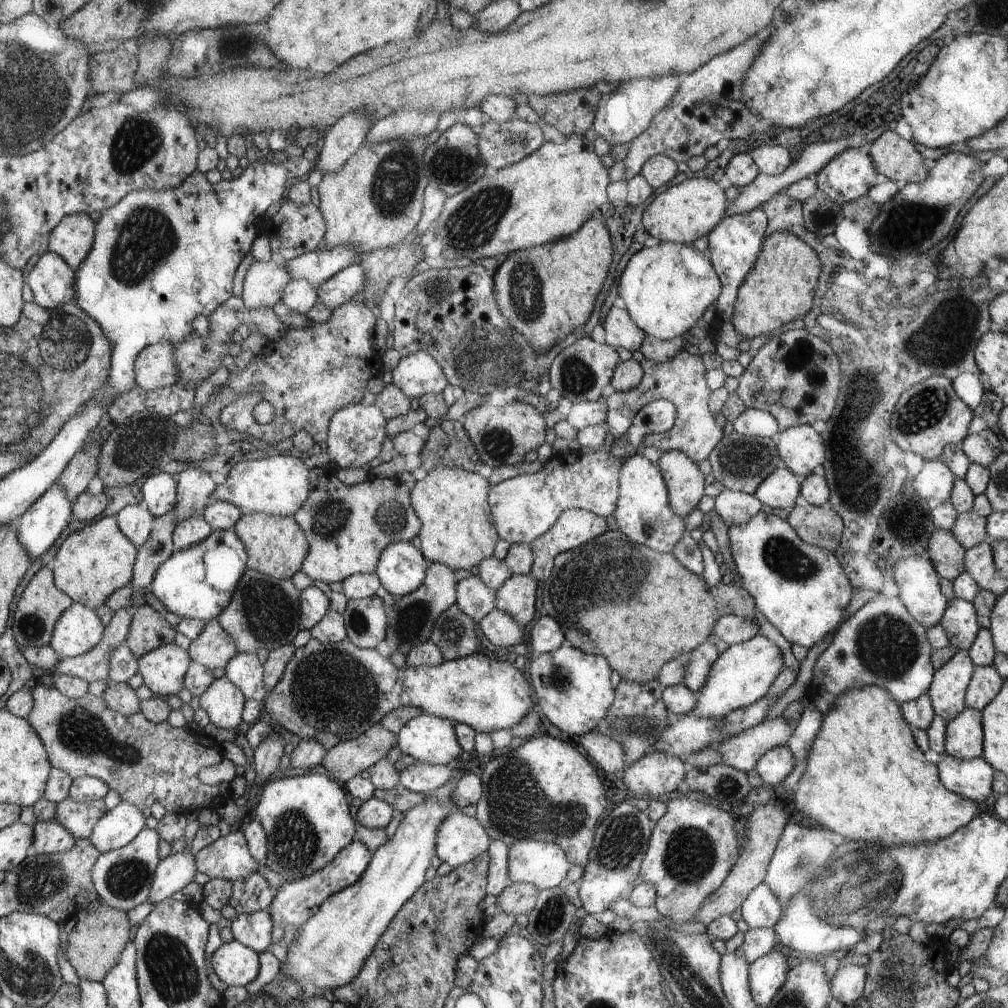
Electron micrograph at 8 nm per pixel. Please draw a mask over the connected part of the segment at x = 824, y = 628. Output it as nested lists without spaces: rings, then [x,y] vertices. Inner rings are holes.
[[[762,511],[743,525],[731,526],[729,539],[744,589],[788,642],[811,649],[844,620],[854,588],[833,552],[804,542],[787,520]]]

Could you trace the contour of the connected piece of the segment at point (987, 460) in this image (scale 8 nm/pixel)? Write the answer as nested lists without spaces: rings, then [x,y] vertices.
[[[986,428],[975,435],[968,435],[961,443],[963,451],[972,463],[988,467],[1003,452],[999,436]]]

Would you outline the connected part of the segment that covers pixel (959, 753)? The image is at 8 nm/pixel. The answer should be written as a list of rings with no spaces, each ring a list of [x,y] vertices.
[[[966,707],[947,722],[945,752],[955,759],[983,756],[983,724],[981,711]]]

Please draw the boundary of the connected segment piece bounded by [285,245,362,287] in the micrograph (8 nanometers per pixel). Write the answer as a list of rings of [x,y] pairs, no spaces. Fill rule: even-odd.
[[[344,245],[333,249],[322,246],[312,253],[304,253],[301,257],[290,259],[285,267],[292,279],[304,279],[318,287],[343,268],[358,262],[361,256],[354,249]]]

